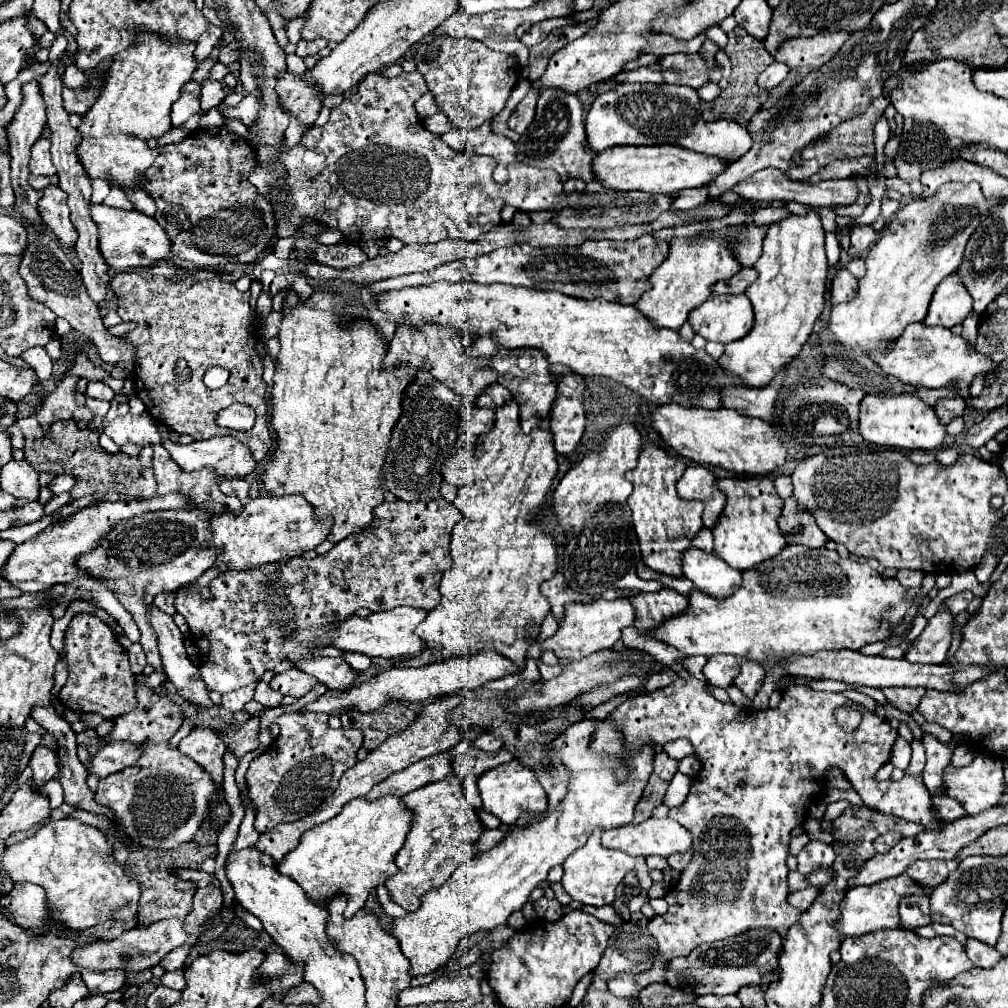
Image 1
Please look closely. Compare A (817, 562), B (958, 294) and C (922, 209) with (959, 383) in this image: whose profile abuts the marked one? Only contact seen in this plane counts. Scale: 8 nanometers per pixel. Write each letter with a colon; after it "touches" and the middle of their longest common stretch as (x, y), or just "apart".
A: apart
B: touches (937, 325)
C: touches (896, 339)

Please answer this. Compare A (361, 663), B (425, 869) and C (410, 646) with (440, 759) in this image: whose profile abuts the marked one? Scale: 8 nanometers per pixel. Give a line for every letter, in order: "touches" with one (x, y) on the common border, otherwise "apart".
A: apart
B: touches (426, 784)
C: apart

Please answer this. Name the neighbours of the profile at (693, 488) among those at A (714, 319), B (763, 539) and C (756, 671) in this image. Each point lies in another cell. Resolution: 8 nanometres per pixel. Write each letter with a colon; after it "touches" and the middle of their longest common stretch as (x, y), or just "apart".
A: apart
B: touches (724, 504)
C: apart

